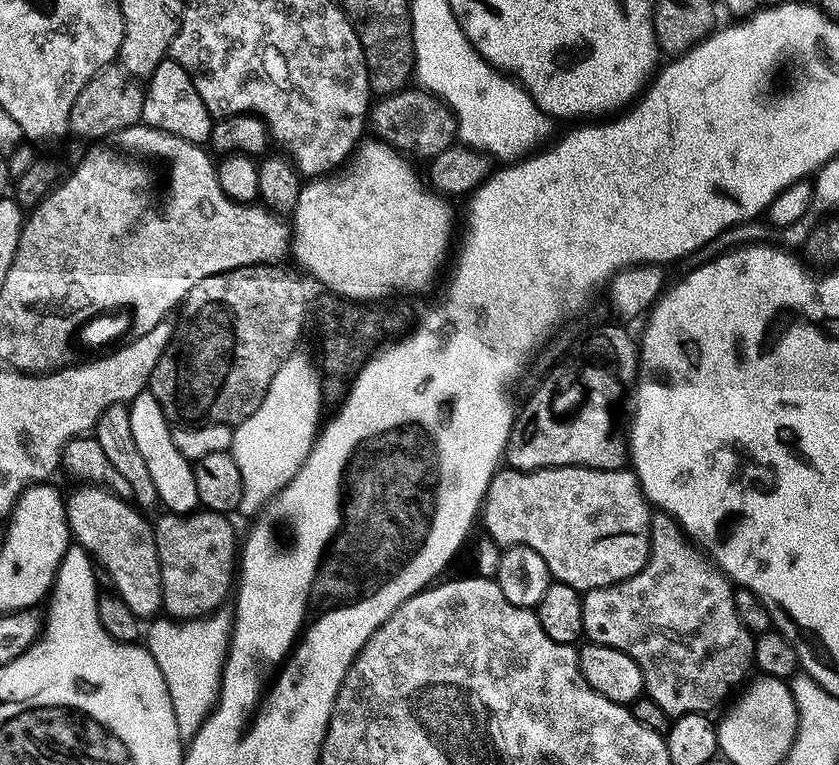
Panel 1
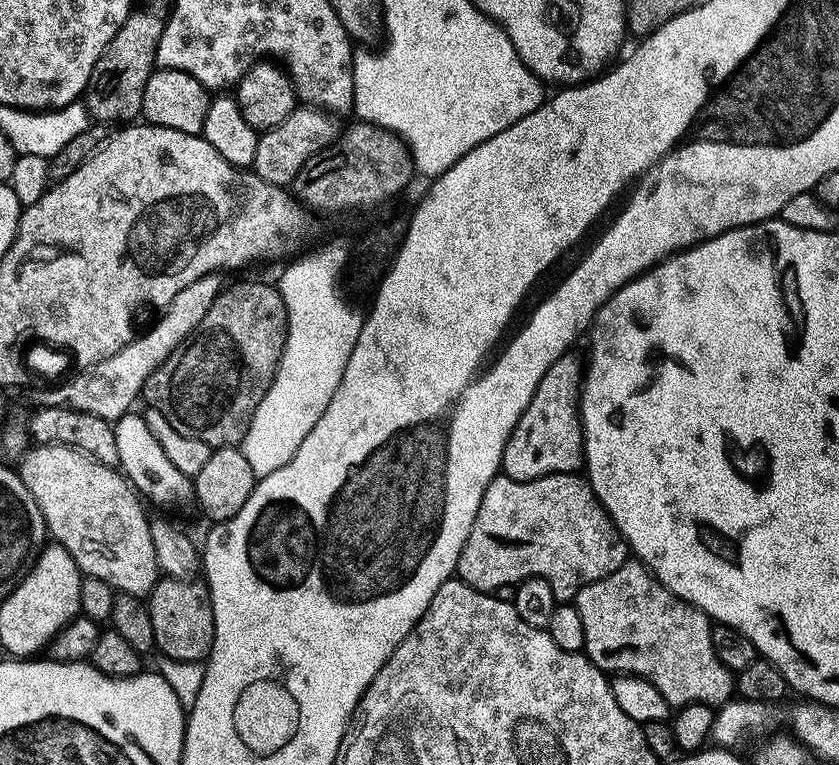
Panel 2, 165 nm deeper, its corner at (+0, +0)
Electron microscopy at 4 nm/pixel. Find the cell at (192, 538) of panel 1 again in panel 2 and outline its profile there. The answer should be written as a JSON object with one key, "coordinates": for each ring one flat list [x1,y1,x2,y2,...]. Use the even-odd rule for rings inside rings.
{"coordinates":[[161,578,153,586,146,603,153,626,153,642,161,657,182,662,200,662,207,657,214,642,214,610,207,583,200,581,199,584,196,578]]}

